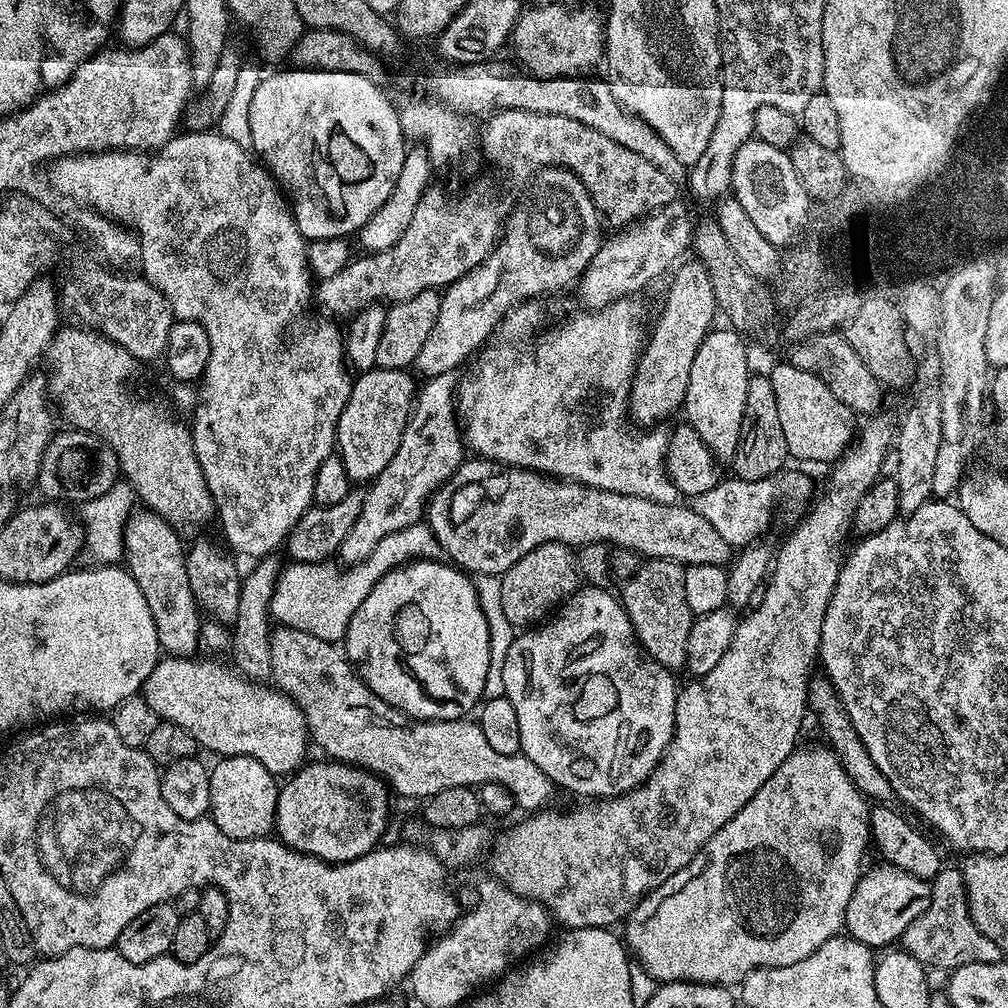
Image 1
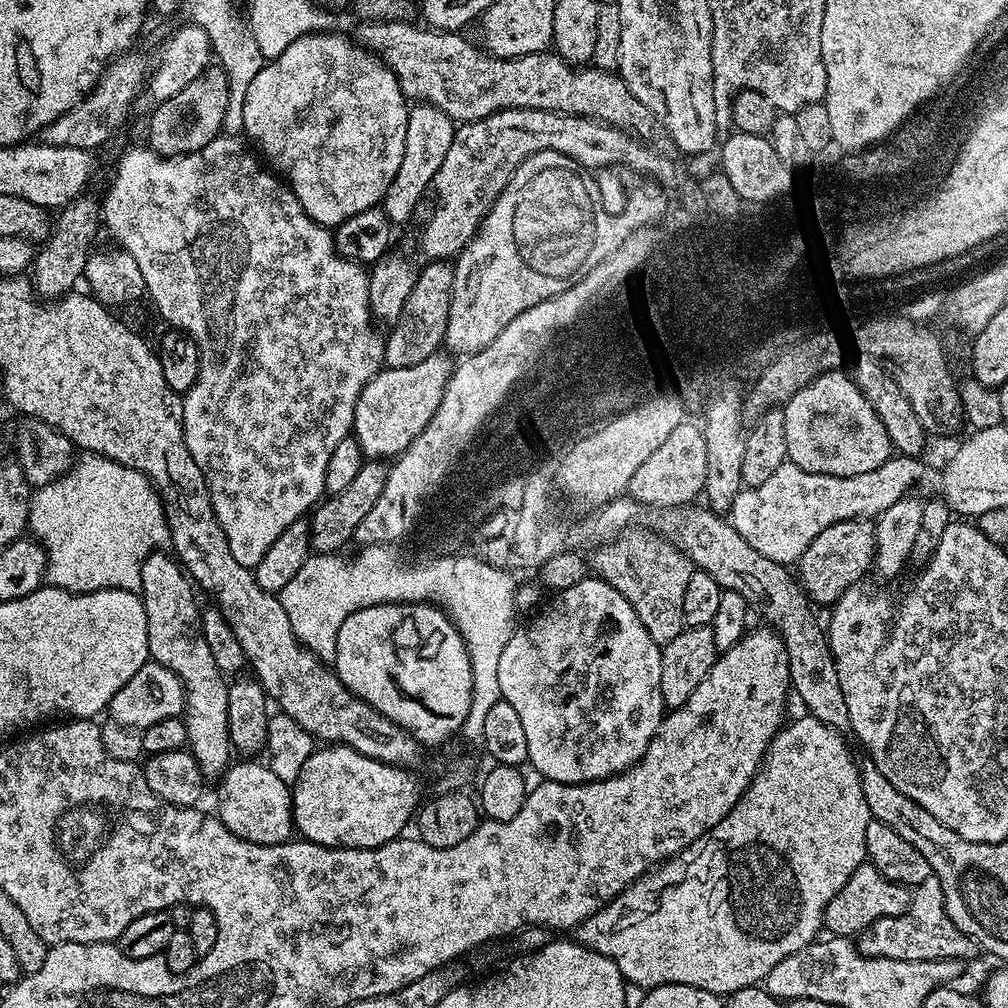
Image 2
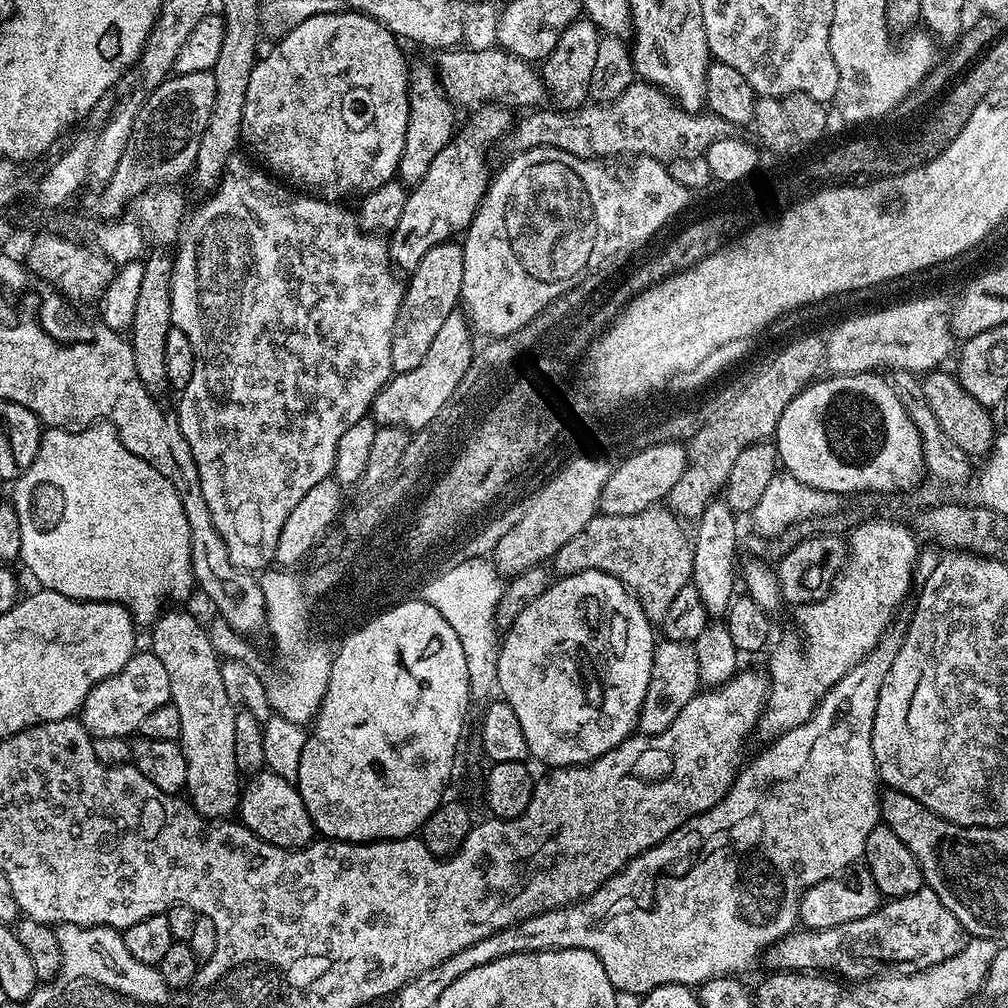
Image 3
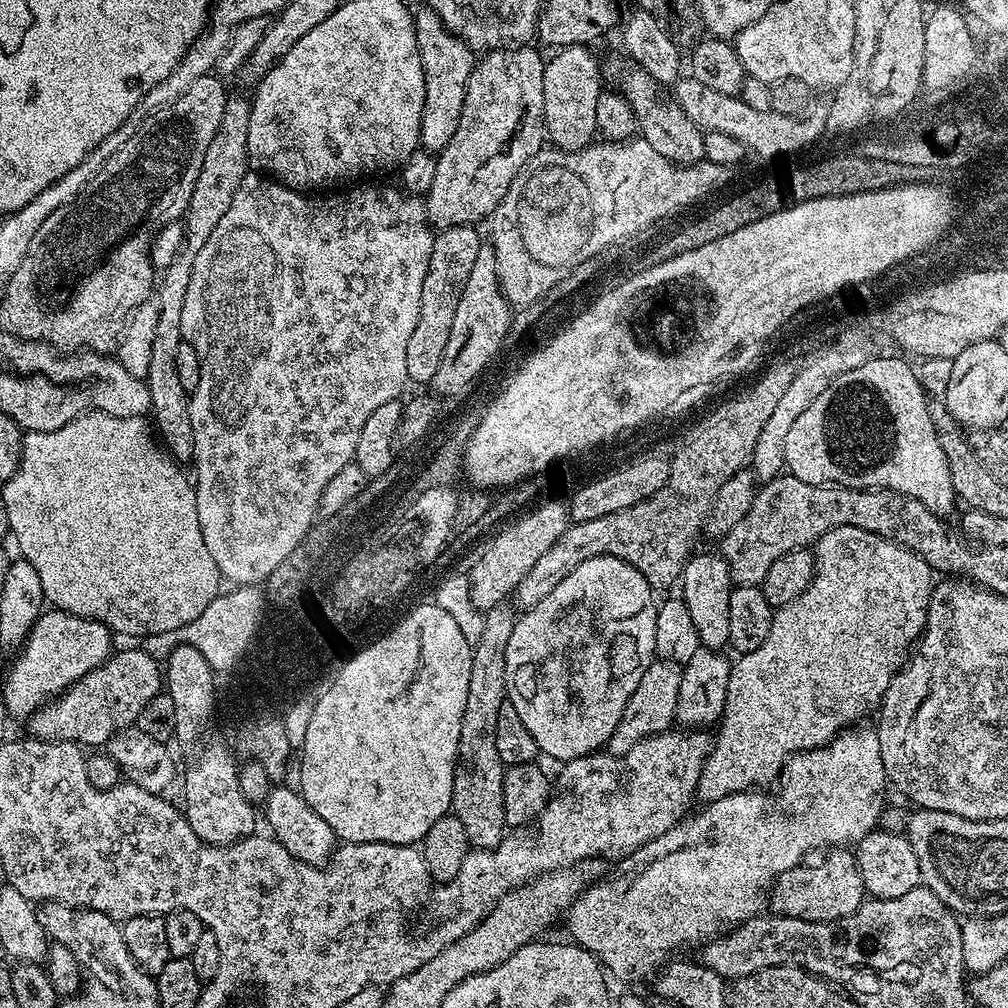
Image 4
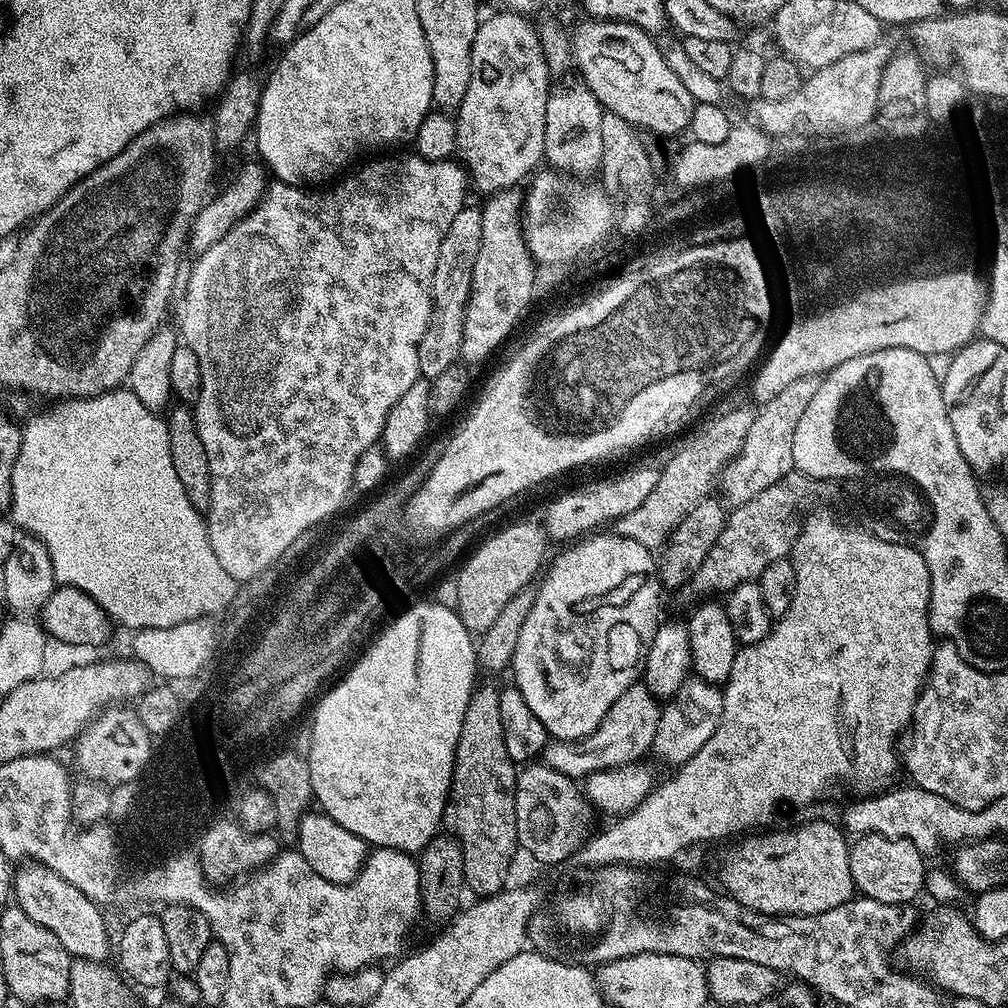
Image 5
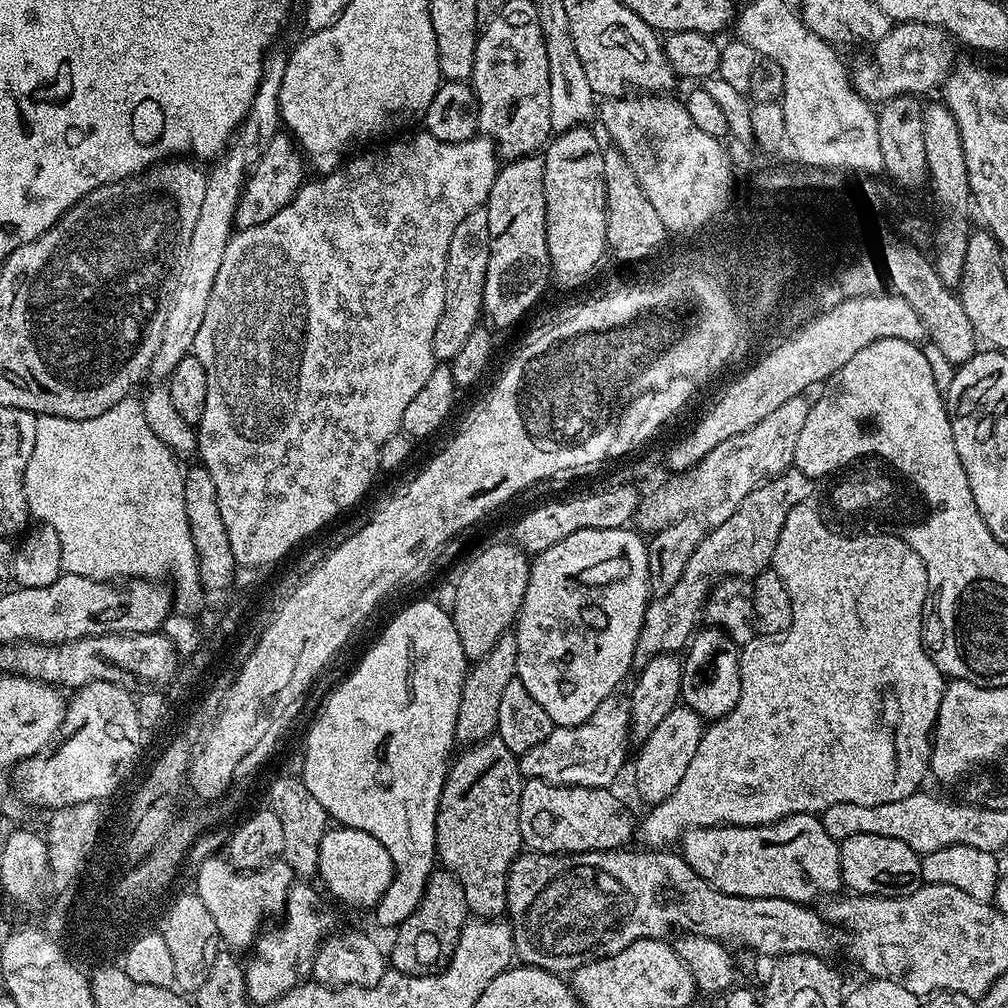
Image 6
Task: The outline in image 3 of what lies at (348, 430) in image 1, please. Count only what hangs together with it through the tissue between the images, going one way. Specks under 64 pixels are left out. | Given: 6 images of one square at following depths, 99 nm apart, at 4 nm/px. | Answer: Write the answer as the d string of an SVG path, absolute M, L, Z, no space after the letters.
M460 310L452 312L450 318L446 318L445 324L438 329L438 335L430 346L430 354L426 354L426 358L422 358L422 362L414 366L414 370L395 373L387 386L374 398L370 409L371 419L377 425L389 428L415 430L426 426L454 393L470 366L474 353L471 335L473 333L467 315Z

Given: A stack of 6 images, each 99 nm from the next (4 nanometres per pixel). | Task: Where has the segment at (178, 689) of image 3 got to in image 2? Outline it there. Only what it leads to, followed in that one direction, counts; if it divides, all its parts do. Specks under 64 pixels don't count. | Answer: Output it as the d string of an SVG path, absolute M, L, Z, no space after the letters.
M157 550L140 568L141 600L147 618L149 657L179 676L185 688L184 721L187 726L188 750L198 762L205 781L216 782L232 762L228 728L228 680L216 666L214 655L204 638L201 609L196 606L191 579L179 561Z

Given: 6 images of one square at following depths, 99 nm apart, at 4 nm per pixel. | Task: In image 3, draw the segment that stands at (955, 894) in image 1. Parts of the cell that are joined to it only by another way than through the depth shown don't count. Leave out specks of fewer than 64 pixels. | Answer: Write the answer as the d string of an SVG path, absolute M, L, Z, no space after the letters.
M925 886L909 896L881 903L879 910L866 914L866 918L842 926L794 931L762 953L762 964L768 970L827 970L837 972L832 973L837 977L845 976L840 977L845 981L863 982L879 973L883 964L909 964L909 969L919 970L946 962L964 948L965 939L958 918L942 906L942 898L934 890Z

